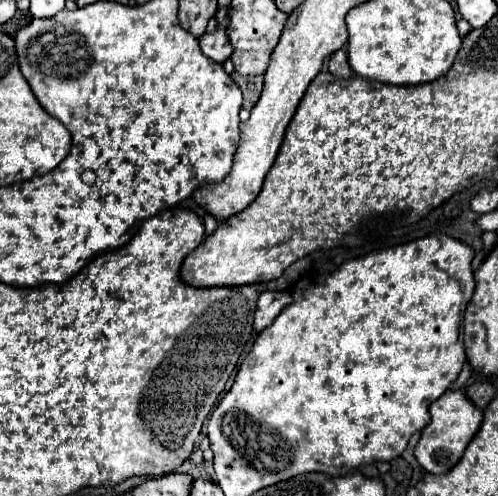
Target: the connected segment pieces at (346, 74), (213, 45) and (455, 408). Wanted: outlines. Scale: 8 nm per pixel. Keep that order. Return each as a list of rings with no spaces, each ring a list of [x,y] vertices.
[[[336,50],[330,58],[330,64],[328,64],[328,70],[336,76],[336,78],[352,78],[354,72],[348,64],[348,58],[346,58],[346,52],[344,50]]]
[[[220,8],[216,12],[216,20],[218,20],[218,30],[214,34],[204,34],[200,38],[200,48],[204,52],[204,56],[208,56],[210,60],[224,64],[230,54],[232,54],[232,46],[226,34],[226,24],[228,24],[228,8]]]
[[[464,388],[460,390],[448,390],[438,400],[430,404],[430,424],[422,430],[422,436],[414,448],[414,456],[420,462],[424,470],[430,474],[444,474],[450,468],[456,466],[456,462],[462,458],[468,442],[474,438],[482,424],[482,410],[476,408],[472,402],[468,402],[468,396]]]

